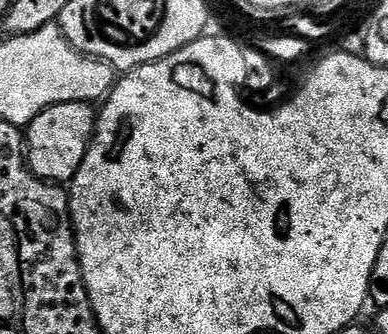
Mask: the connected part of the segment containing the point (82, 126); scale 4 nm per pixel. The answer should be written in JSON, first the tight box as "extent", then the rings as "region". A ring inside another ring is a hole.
{"extent":[25,103,97,184],"region":[[[58,103],[45,109],[25,128],[27,166],[46,183],[70,184],[95,136],[97,111],[91,103]]]}

